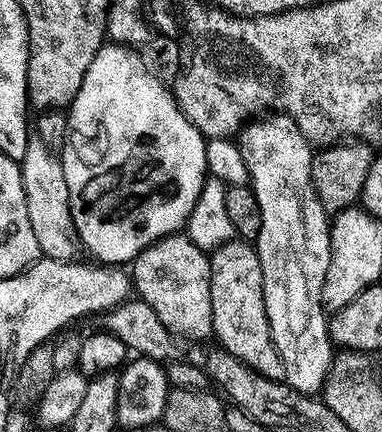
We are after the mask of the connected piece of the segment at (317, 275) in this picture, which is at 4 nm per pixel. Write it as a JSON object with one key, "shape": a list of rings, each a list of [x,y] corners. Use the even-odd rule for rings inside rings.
{"shape":[[[266,115],[269,115],[266,119],[258,118],[250,122],[239,135],[239,146],[249,170],[249,183],[259,201],[259,213],[263,213],[263,229],[259,229],[259,237],[255,240],[259,265],[263,269],[263,301],[267,309],[267,321],[271,325],[271,337],[283,361],[284,382],[299,393],[316,396],[324,388],[335,354],[334,345],[329,339],[327,312],[321,303],[323,281],[327,277],[327,265],[333,252],[329,248],[331,215],[313,188],[311,169],[315,151],[309,140],[303,137],[290,115]]]}

